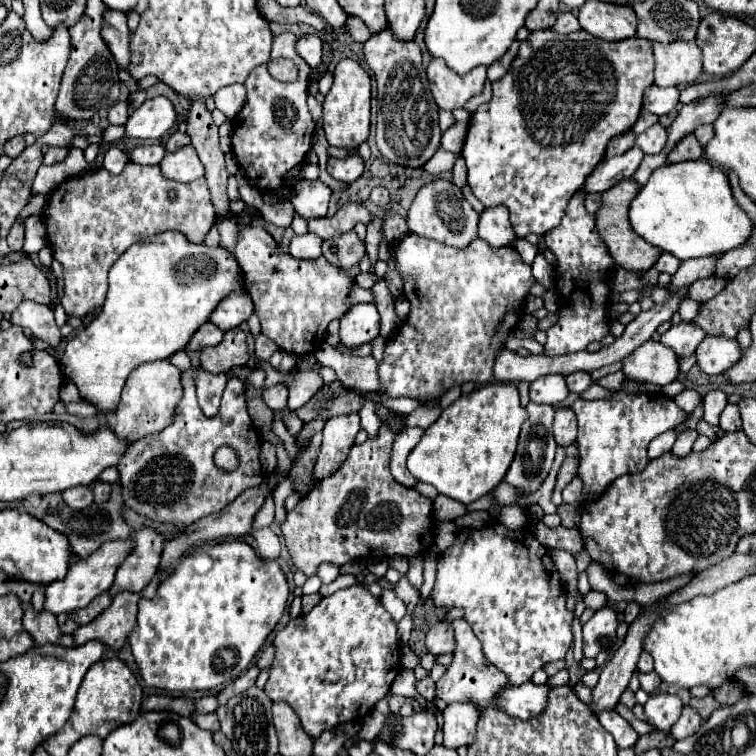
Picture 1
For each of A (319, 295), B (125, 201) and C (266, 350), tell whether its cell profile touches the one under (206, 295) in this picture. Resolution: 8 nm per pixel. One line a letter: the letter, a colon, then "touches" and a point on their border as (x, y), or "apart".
A: touches (240, 270)
B: touches (138, 242)
C: apart

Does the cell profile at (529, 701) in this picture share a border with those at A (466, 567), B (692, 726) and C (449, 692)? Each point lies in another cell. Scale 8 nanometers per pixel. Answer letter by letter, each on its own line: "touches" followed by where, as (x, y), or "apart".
A: touches (520, 684)
B: apart
C: touches (500, 696)

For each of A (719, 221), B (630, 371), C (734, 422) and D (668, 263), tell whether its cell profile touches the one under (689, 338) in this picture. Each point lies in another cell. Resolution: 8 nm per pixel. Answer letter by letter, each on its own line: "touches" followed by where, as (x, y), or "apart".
A: apart
B: touches (671, 348)
C: apart
D: apart

